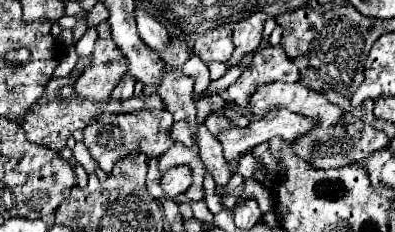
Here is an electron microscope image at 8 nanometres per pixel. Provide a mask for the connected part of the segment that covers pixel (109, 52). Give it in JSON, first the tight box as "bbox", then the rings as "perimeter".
{"bbox":[75,25,127,101],"perimeter":[[[99,25],[97,31],[99,39],[93,51],[93,65],[85,69],[77,79],[75,91],[77,95],[91,101],[107,101],[111,97],[111,91],[127,71],[127,59],[123,57],[123,53],[119,53],[115,41],[111,41],[109,25]]]}

